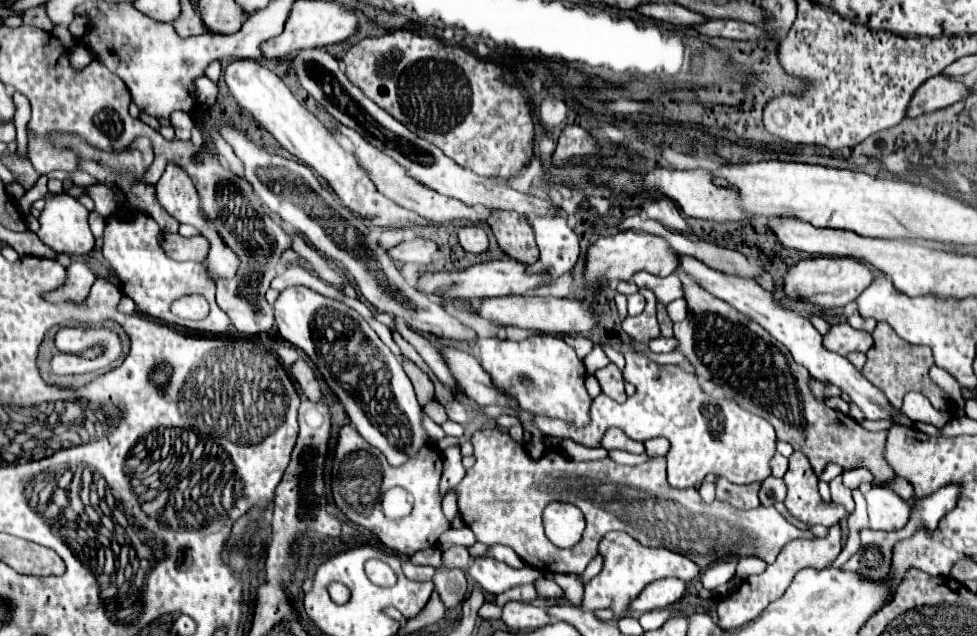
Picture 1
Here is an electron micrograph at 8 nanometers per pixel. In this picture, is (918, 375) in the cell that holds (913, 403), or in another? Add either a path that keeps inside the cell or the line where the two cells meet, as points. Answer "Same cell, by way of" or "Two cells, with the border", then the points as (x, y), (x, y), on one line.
Two cells, with the border (899, 410), (902, 407), (902, 400), (908, 392), (919, 392), (925, 395), (931, 402), (931, 405), (939, 411), (952, 410)

